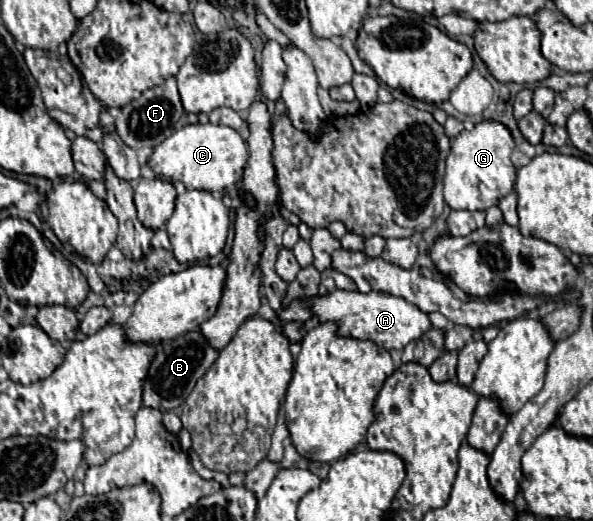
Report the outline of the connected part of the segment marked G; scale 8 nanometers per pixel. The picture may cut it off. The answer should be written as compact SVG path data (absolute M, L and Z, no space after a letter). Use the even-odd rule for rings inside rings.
M482 121L472 131L462 131L452 139L452 149L446 159L444 201L450 209L484 211L514 191L516 167L510 161L514 139L510 131L496 121Z

